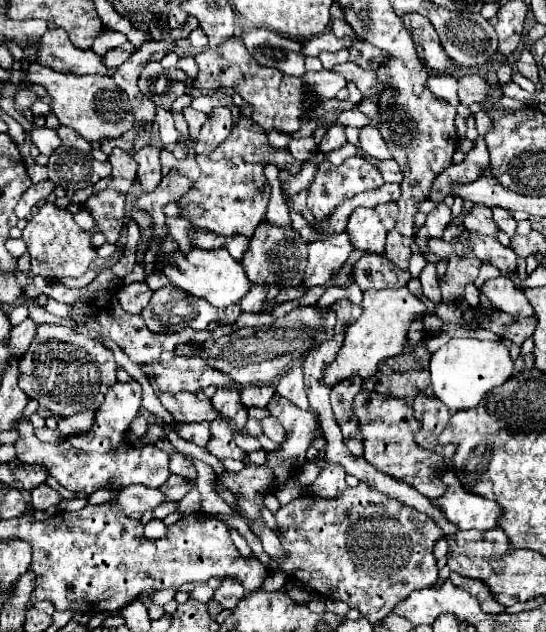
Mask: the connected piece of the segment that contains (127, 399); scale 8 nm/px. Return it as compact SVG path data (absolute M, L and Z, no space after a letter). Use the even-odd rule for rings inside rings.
M136 380L116 382L106 392L102 406L96 410L94 426L88 432L70 436L56 446L40 442L34 434L32 422L20 420L18 422L20 440L16 442L18 458L28 464L30 462L44 464L50 470L50 476L56 478L58 484L62 484L66 490L72 492L92 494L98 488L120 490L128 484L146 484L150 488L160 488L170 476L168 454L150 444L144 446L142 450L134 450L132 444L126 440L130 422L136 418L140 410L140 400L142 400L142 388Z

